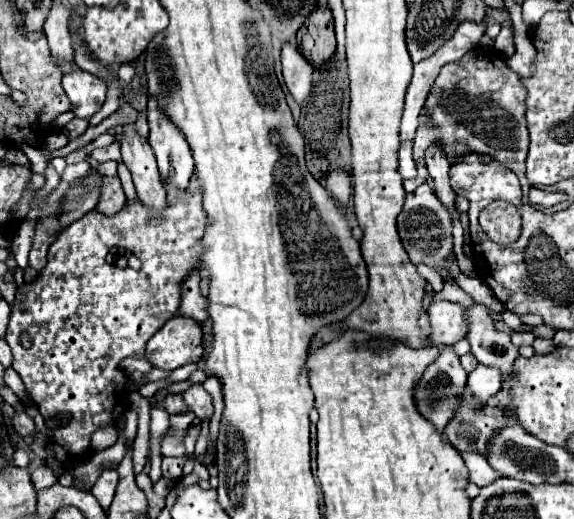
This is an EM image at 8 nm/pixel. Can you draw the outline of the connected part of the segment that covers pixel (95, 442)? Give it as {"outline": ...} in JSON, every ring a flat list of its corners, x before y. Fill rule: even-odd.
{"outline":[[106,425,106,427,100,427,92,433,90,437,90,449,92,451,100,451,100,449,108,449,110,445,114,445,118,439,118,429,116,425]]}

